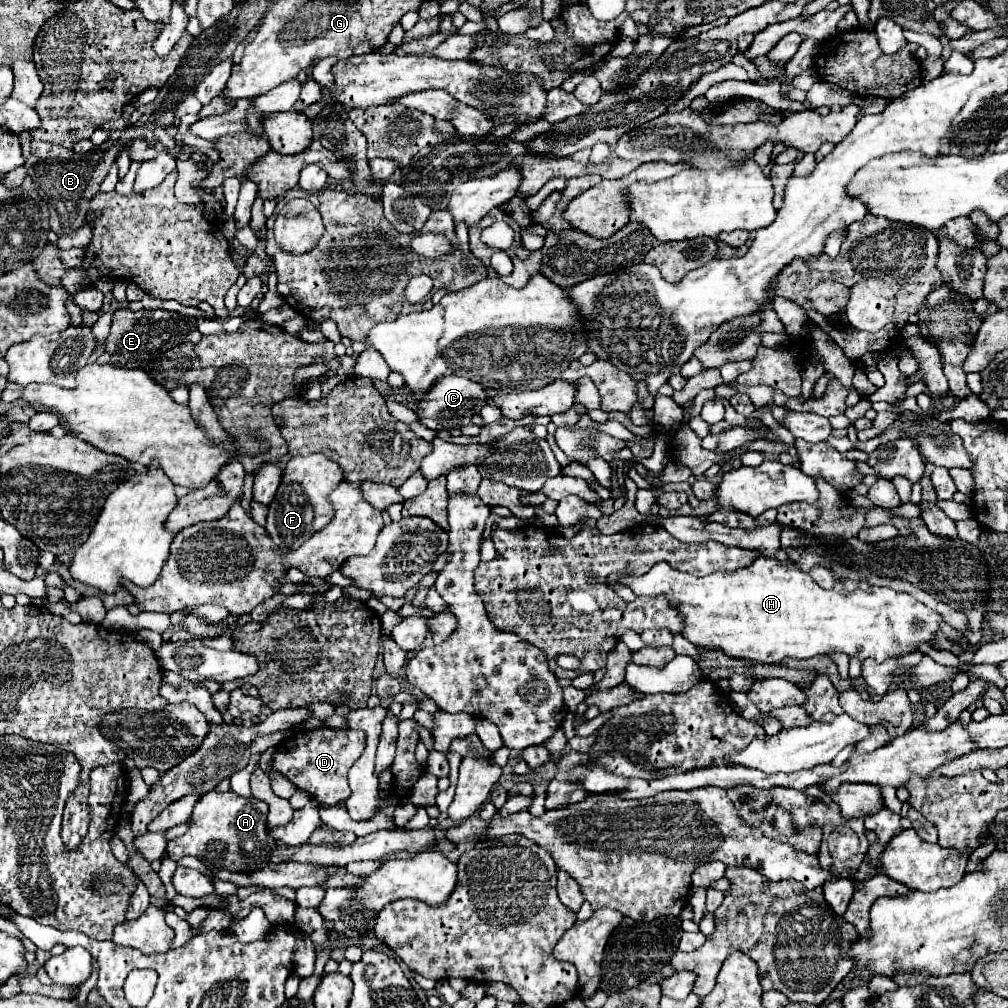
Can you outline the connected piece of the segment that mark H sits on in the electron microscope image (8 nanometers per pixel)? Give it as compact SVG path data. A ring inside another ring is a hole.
M760 555L750 567L742 567L738 571L716 571L706 577L694 577L682 571L672 569L668 563L656 563L642 577L620 577L614 583L626 585L634 591L636 597L658 597L664 595L670 605L674 605L684 617L686 625L680 631L690 643L698 645L706 651L724 651L734 659L748 659L752 663L778 663L786 657L792 659L810 659L814 655L824 655L830 651L842 651L848 657L858 657L860 661L872 657L878 663L890 657L900 657L910 651L918 643L928 643L934 639L938 631L938 623L942 617L928 609L924 603L916 601L908 593L898 593L888 587L872 587L872 593L862 589L842 595L838 589L822 589L818 587L806 571L800 571L794 563L778 565L776 559Z

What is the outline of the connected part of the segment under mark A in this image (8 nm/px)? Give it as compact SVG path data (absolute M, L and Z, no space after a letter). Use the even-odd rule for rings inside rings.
M210 791L202 795L194 805L188 831L166 845L168 857L178 861L186 855L192 855L206 867L228 867L230 871L252 873L254 869L268 865L270 849L274 847L274 841L266 835L266 817L268 805L260 799L244 799L232 791Z

